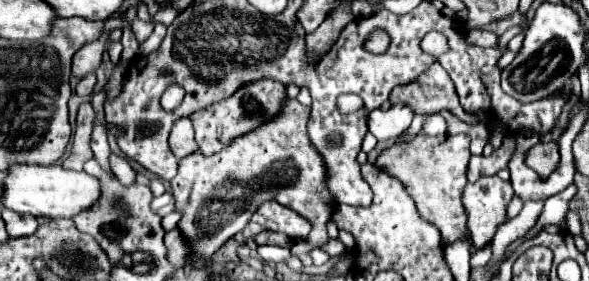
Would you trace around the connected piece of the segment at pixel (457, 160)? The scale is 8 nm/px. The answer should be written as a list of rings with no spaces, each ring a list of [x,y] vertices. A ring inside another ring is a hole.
[[[418,135],[414,141],[398,145],[394,143],[388,147],[378,161],[374,163],[378,169],[386,171],[388,175],[400,179],[412,199],[416,201],[416,207],[422,215],[422,219],[436,225],[442,233],[444,245],[452,245],[454,241],[464,237],[466,231],[466,213],[462,207],[462,189],[466,185],[466,167],[470,161],[470,137],[466,135]]]

